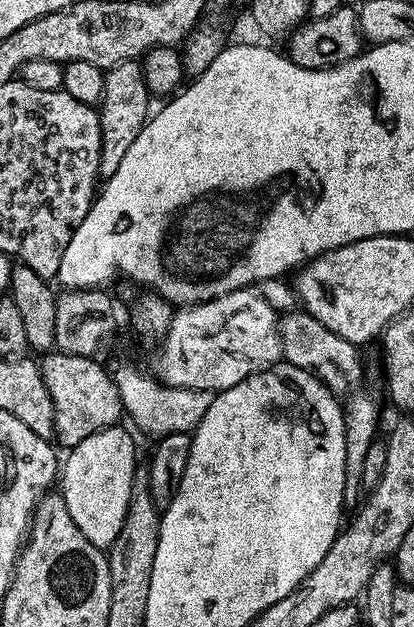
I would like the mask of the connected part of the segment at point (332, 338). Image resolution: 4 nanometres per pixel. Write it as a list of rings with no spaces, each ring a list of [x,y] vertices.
[[[296,311],[289,312],[286,316],[284,313],[279,320],[284,363],[294,364],[312,372],[334,394],[352,393],[361,380],[361,356],[357,353],[360,352],[358,345],[347,342],[347,338],[339,338],[339,334],[331,334],[331,330],[327,330],[323,322],[315,322],[315,318],[311,318],[309,312]]]

